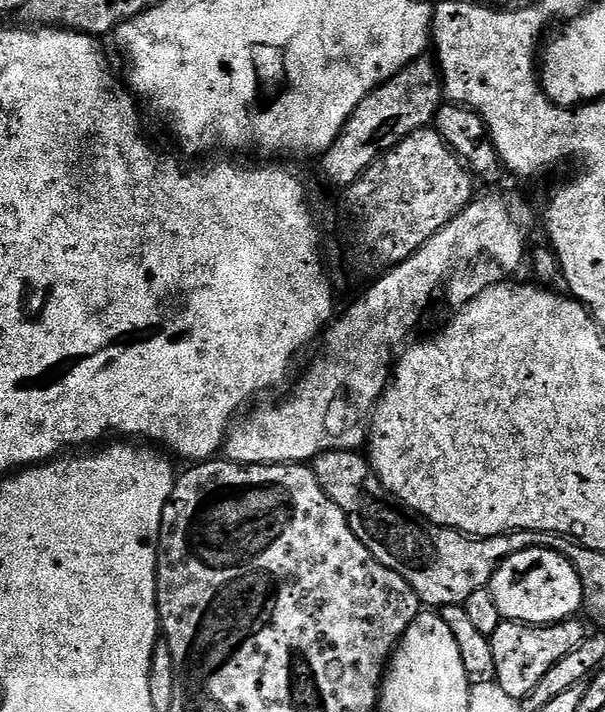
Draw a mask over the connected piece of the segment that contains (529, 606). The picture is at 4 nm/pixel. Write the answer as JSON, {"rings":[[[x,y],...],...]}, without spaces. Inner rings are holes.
{"rings":[[[527,548],[503,560],[492,576],[490,587],[501,618],[529,626],[571,620],[584,602],[582,582],[572,563],[555,550],[545,548]]]}

